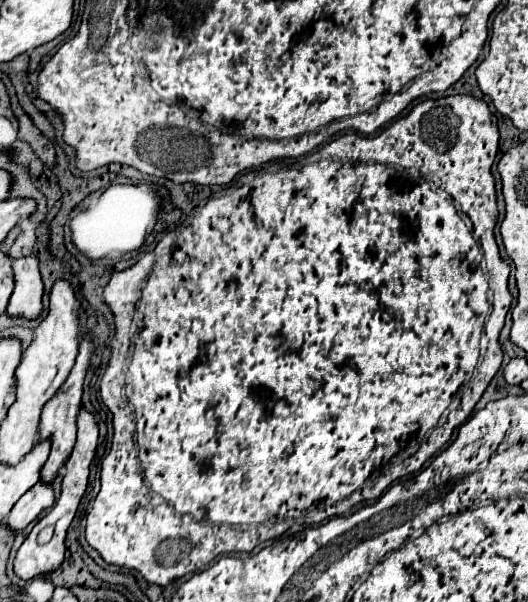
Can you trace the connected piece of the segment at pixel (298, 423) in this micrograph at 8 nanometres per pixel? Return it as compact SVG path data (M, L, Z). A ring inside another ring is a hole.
M456 94L424 100L406 118L394 120L372 138L356 133L332 140L326 144L324 160L278 172L254 172L254 178L232 194L208 200L176 236L176 242L172 240L166 246L168 238L164 238L164 246L158 244L154 252L144 253L134 266L112 274L102 292L104 304L114 314L114 334L100 396L112 412L114 440L112 450L101 461L100 492L86 516L86 542L106 564L136 570L148 584L168 586L172 580L204 570L220 554L250 554L258 544L282 536L298 518L298 524L312 526L336 516L338 502L340 514L348 514L360 502L380 498L394 480L418 472L450 440L454 428L472 414L502 364L498 334L512 304L508 290L510 266L498 260L500 254L494 242L498 220L495 180L490 174L498 152L498 122L494 120L488 104L472 96ZM466 220L472 222L472 228L466 226ZM440 416L444 416L444 424L438 421ZM224 456L228 468L210 470L212 462ZM154 494L162 500L152 500Z

